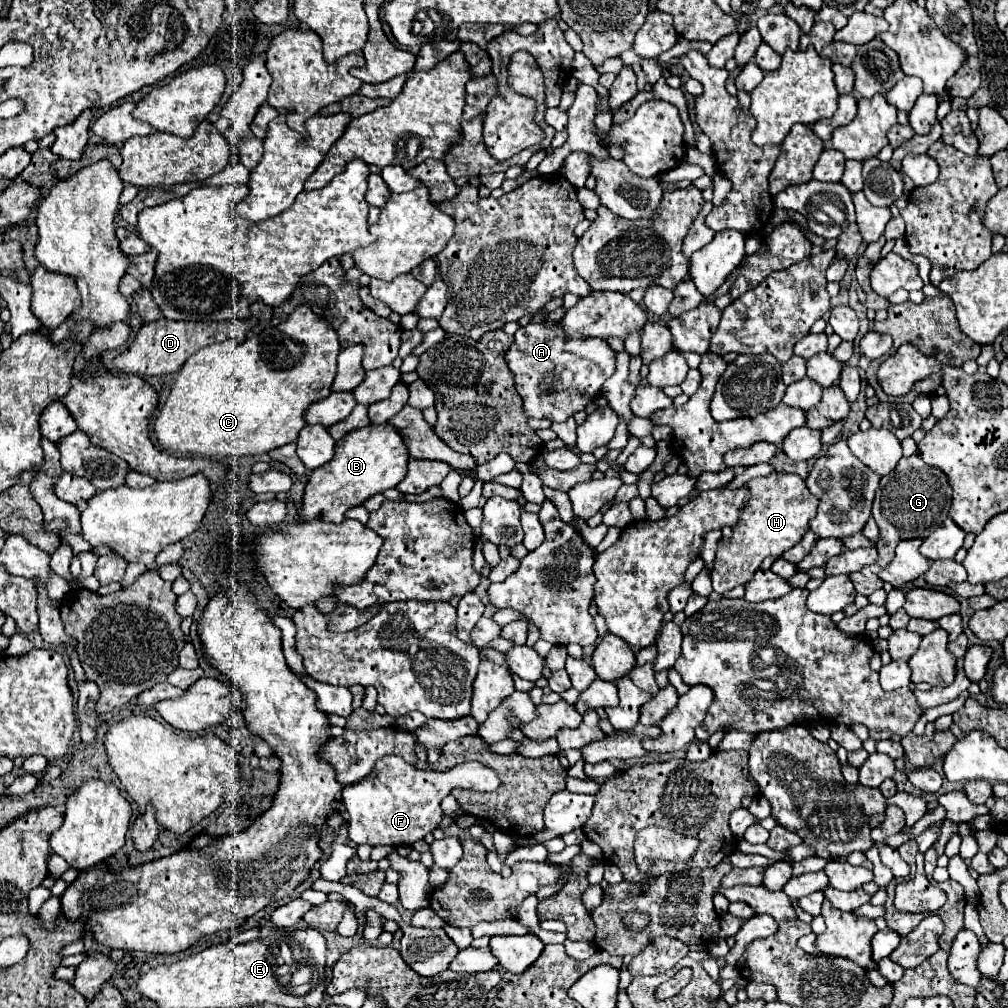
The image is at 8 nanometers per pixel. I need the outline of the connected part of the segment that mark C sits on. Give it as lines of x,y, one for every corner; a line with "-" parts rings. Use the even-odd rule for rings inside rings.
300,305
278,327
268,327
244,343
232,345
226,341
208,345
194,353
178,371
170,397
154,421
152,435
172,453
196,453
204,457
262,455
270,449
294,443
306,425
306,409
332,393
340,349
334,327
324,317
318,317
318,313
306,309
306,305

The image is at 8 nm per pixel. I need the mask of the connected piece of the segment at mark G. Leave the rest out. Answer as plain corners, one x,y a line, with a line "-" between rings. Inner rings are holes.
920,455
902,457
894,473
888,473
880,479
880,487
872,507
872,517
880,529
880,537
876,541
878,571
884,569
894,559
894,549
898,541
928,537
938,525
942,525
942,521
948,517
952,493
953,490
946,475
940,469
926,465
920,459

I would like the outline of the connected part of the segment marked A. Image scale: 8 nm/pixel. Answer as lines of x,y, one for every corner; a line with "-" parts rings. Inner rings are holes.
542,323
536,325
526,325
516,331
516,339
512,347
506,353
506,361
510,371
514,373
514,385
518,395
522,397
522,409
528,417
536,419
550,419
556,423
564,423
568,417
572,417
576,411
582,411
590,401
594,401
600,395
600,389
608,377
612,377
616,369
616,353
610,349
610,345
602,339
588,337
588,339
566,339
562,331
558,329
560,325
550,325
544,327
-
540,385
562,385
560,389
546,389

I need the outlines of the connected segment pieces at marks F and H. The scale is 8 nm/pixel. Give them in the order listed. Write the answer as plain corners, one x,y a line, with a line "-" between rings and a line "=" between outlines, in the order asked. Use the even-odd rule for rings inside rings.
384,757
376,763
374,771
358,781
356,785
342,789
342,803
348,811
348,837
354,843
376,845
412,845
424,835
432,833
442,821
440,801
450,795
452,789
474,789
474,791
494,791
500,787
496,773
478,763
462,763
450,771
422,771
414,769
400,757
=
770,473
748,481
752,497
740,515
740,523
732,531
728,545
718,543
716,561
712,569
714,591
726,593
736,585
746,585
754,571
766,557
780,557
794,547
810,529
810,519
818,509
818,499
806,489
806,481
794,473

